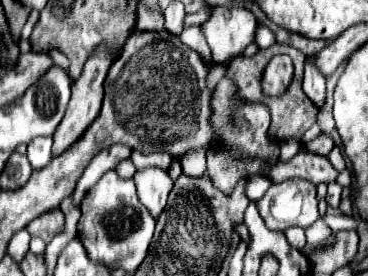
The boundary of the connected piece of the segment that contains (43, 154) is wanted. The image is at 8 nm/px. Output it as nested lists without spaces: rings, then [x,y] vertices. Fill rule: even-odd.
[[[51,137],[33,139],[33,143],[29,143],[27,159],[33,169],[43,169],[51,161],[51,143],[53,143]]]

